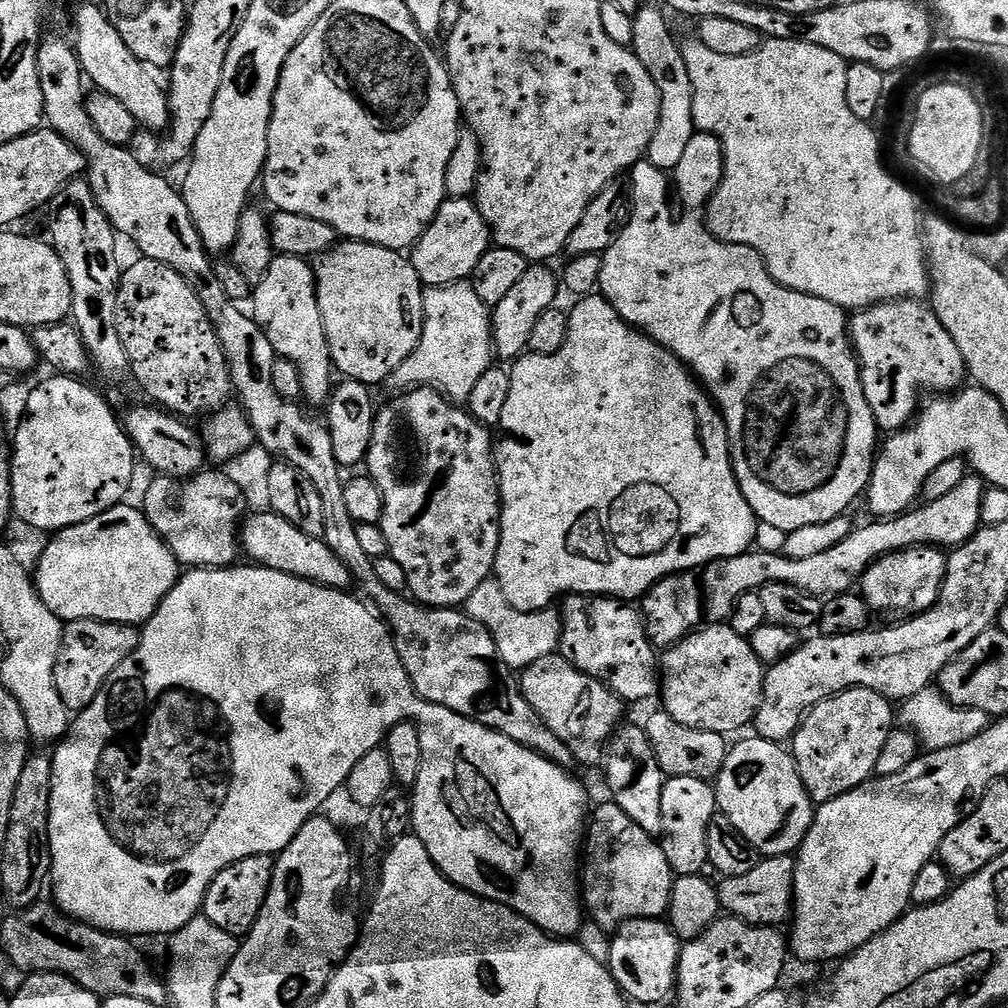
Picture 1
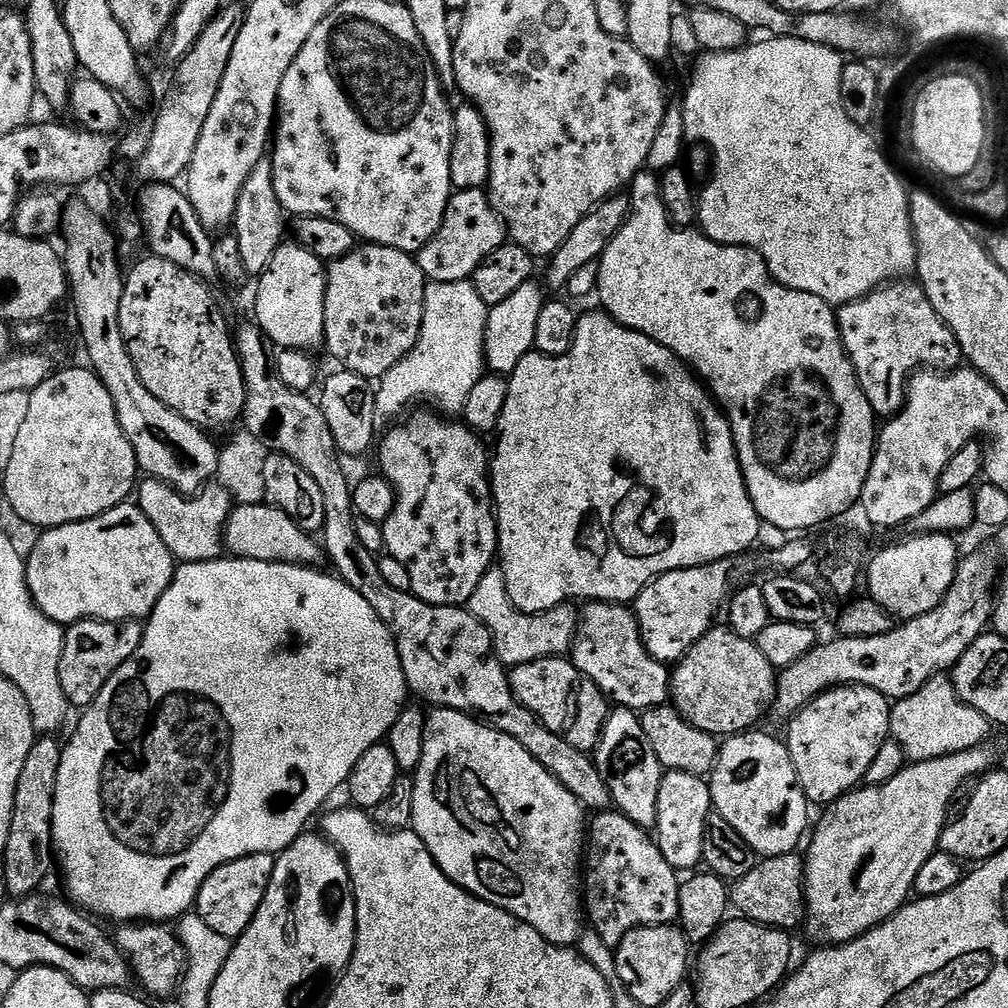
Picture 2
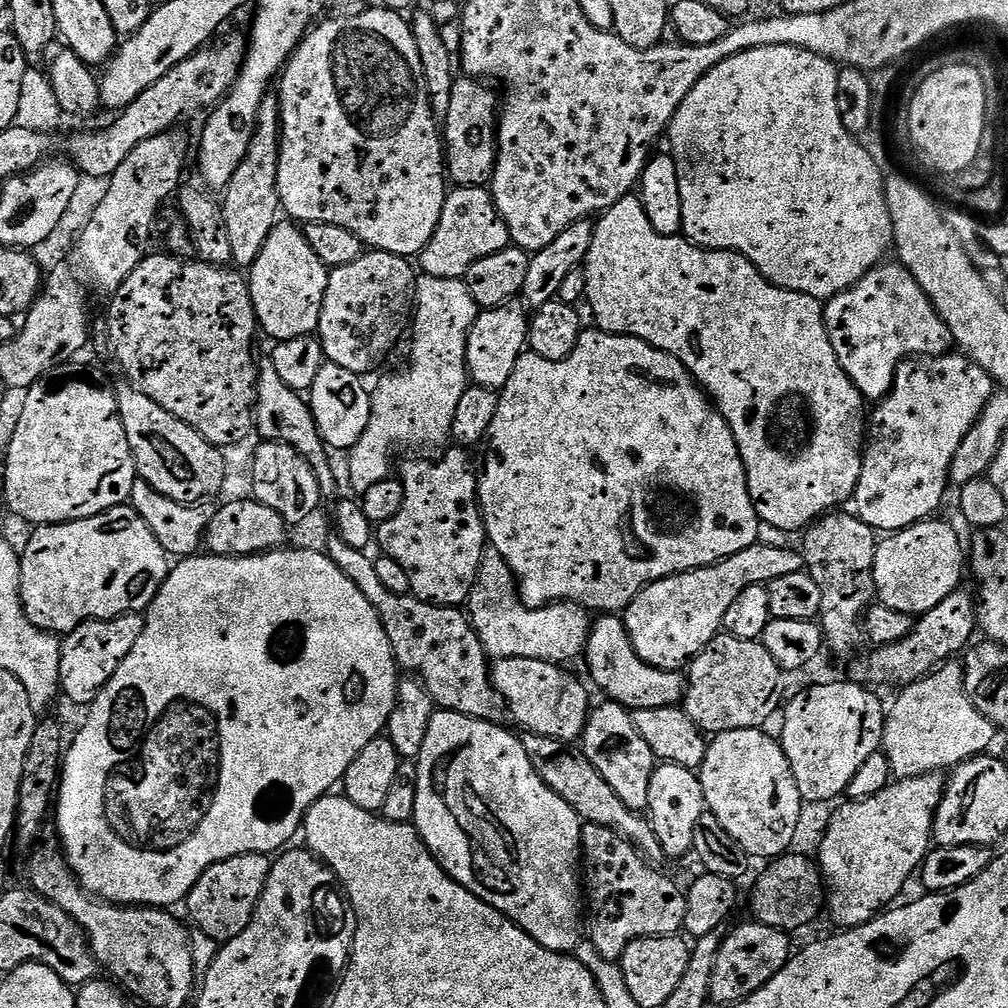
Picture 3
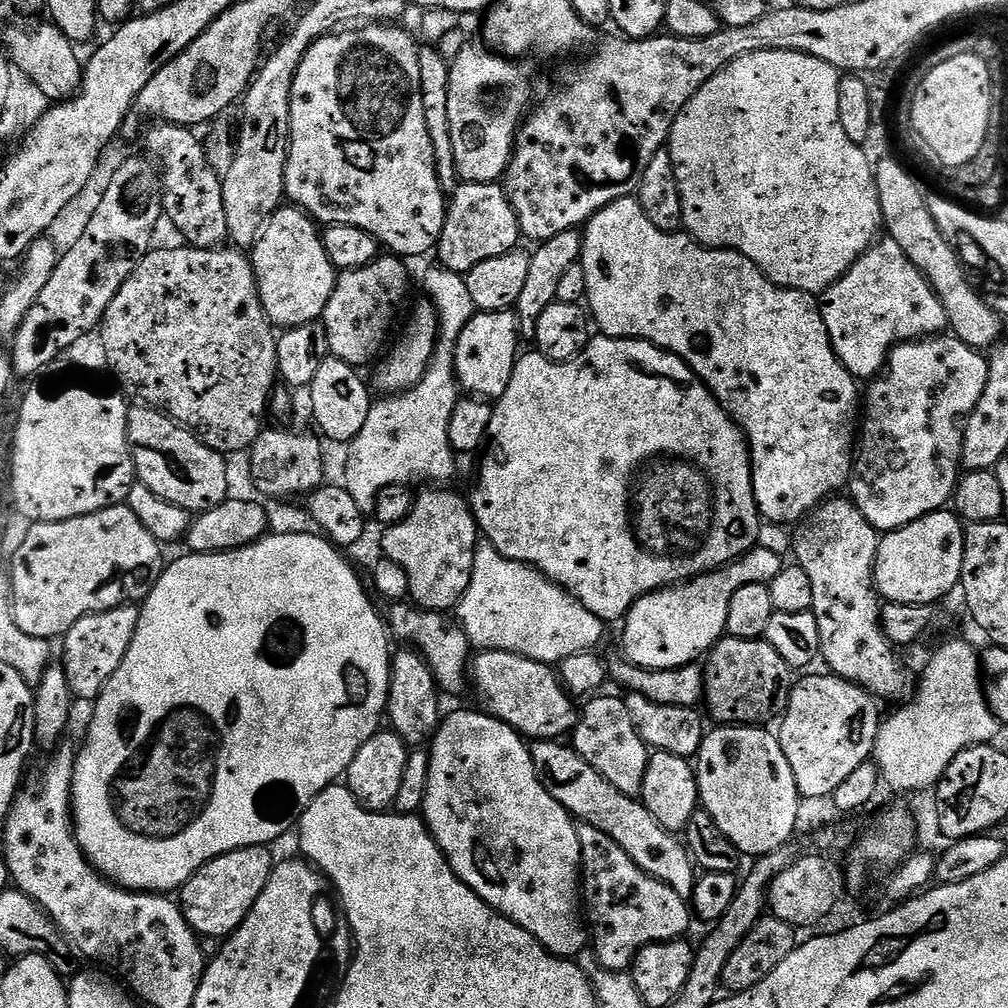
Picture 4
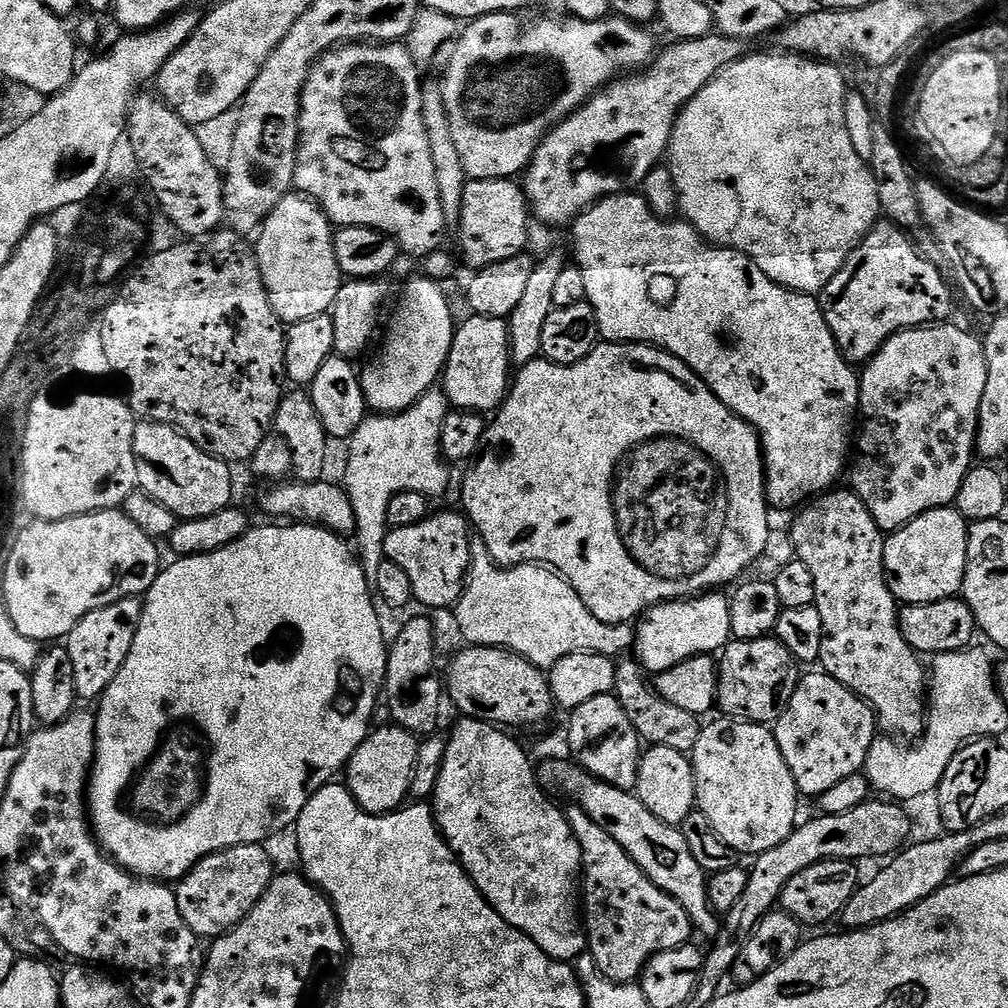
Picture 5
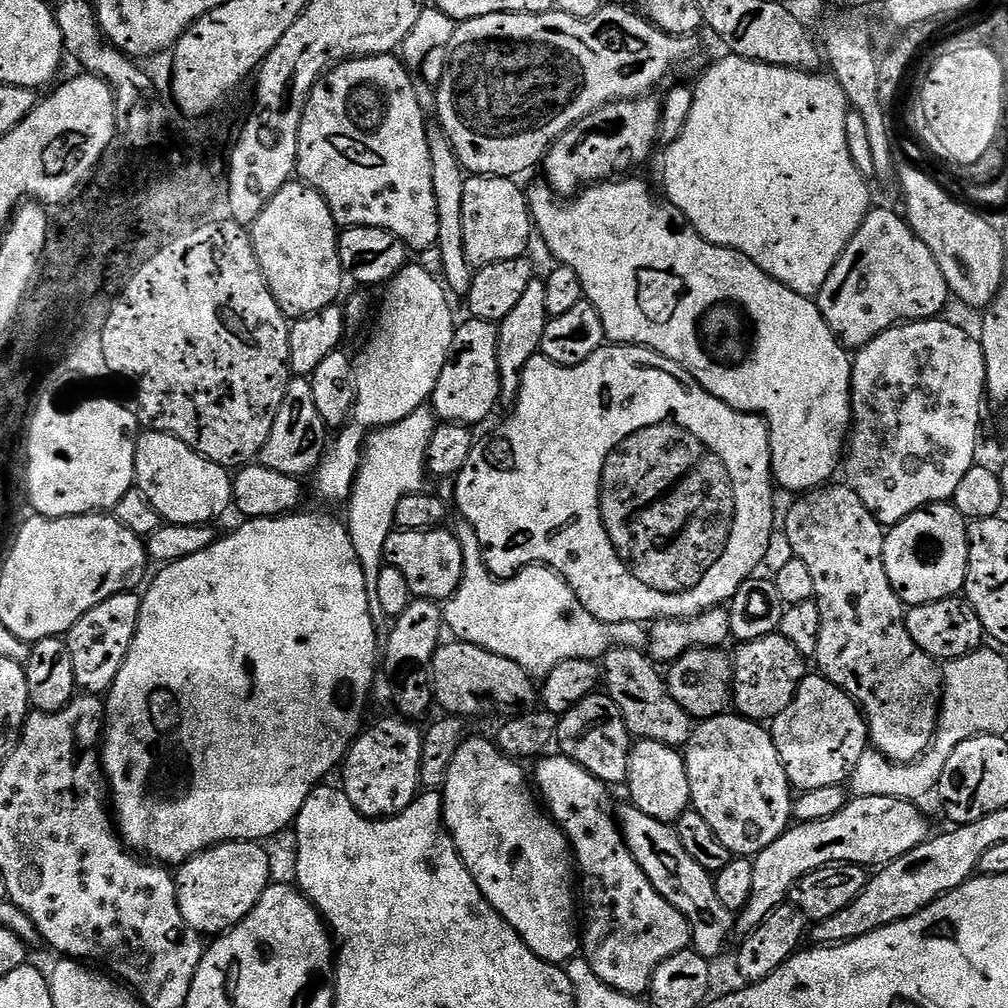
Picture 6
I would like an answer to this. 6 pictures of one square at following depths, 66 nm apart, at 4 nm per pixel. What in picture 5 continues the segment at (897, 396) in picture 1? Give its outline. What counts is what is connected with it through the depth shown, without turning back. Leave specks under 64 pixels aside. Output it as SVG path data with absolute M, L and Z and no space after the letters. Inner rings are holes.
M881 219L846 258L842 270L838 270L838 274L830 278L824 291L819 293L820 309L830 326L830 334L834 334L838 350L853 366L860 366L871 360L897 332L905 332L908 328L923 328L933 322L947 321L951 317L948 315L952 312L953 285L946 276L944 281L943 274L912 245L908 236L911 235L891 220Z

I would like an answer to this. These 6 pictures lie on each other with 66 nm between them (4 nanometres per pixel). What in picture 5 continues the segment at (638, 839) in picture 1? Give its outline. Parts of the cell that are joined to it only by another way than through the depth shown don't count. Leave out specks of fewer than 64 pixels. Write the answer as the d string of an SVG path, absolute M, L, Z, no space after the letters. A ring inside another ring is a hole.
M572 806L566 815L574 838L582 850L582 928L588 937L587 955L594 958L598 970L619 984L640 979L646 962L654 954L681 948L693 939L692 920L670 894L666 894L637 864L630 854L598 826L581 808Z

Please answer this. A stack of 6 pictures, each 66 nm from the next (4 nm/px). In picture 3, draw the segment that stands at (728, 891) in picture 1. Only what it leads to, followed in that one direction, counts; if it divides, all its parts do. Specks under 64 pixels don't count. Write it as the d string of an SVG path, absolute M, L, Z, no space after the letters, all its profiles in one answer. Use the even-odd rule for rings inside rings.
M796 851L775 857L752 888L752 912L756 915L753 917L771 928L804 928L814 923L820 911L823 913L826 908L826 885L820 875L819 863Z

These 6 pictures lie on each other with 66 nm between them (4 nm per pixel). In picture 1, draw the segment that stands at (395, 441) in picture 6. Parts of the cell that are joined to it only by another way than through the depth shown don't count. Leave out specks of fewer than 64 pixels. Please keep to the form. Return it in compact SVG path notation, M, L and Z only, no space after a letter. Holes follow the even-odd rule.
M471 283L447 284L437 288L425 287L422 338L418 342L414 354L410 354L410 358L406 358L406 362L402 362L402 366L398 366L398 370L394 370L390 380L391 383L396 383L400 390L411 390L417 386L435 388L453 402L466 402L470 398L470 390L474 390L478 378L482 378L482 374L486 374L486 370L493 367L493 364L494 349L492 347L490 308L489 305L482 302L482 298L478 298L478 294L474 294Z

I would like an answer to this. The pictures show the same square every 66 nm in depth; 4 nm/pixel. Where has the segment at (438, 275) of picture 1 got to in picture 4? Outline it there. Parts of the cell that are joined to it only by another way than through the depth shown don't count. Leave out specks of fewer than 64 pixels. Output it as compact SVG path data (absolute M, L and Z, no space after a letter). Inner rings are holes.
M457 183L455 192L451 193L444 213L444 229L440 235L438 253L439 263L452 272L467 274L478 266L478 262L486 262L486 258L498 258L498 254L513 252L521 243L522 233L520 223L514 214L514 206L510 204L510 198L504 192L503 183L495 184L466 184Z

